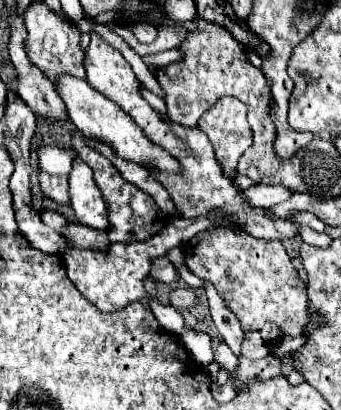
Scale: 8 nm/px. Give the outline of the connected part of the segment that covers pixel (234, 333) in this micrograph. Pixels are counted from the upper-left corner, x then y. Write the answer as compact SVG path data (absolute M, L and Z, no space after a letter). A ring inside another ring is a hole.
M204 281L204 290L207 298L209 298L209 312L213 316L213 322L219 330L219 334L223 336L223 340L229 344L229 348L241 356L241 344L243 344L243 330L241 330L241 324L237 320L237 316L225 306L223 302L223 296L219 294L215 286L209 281Z

